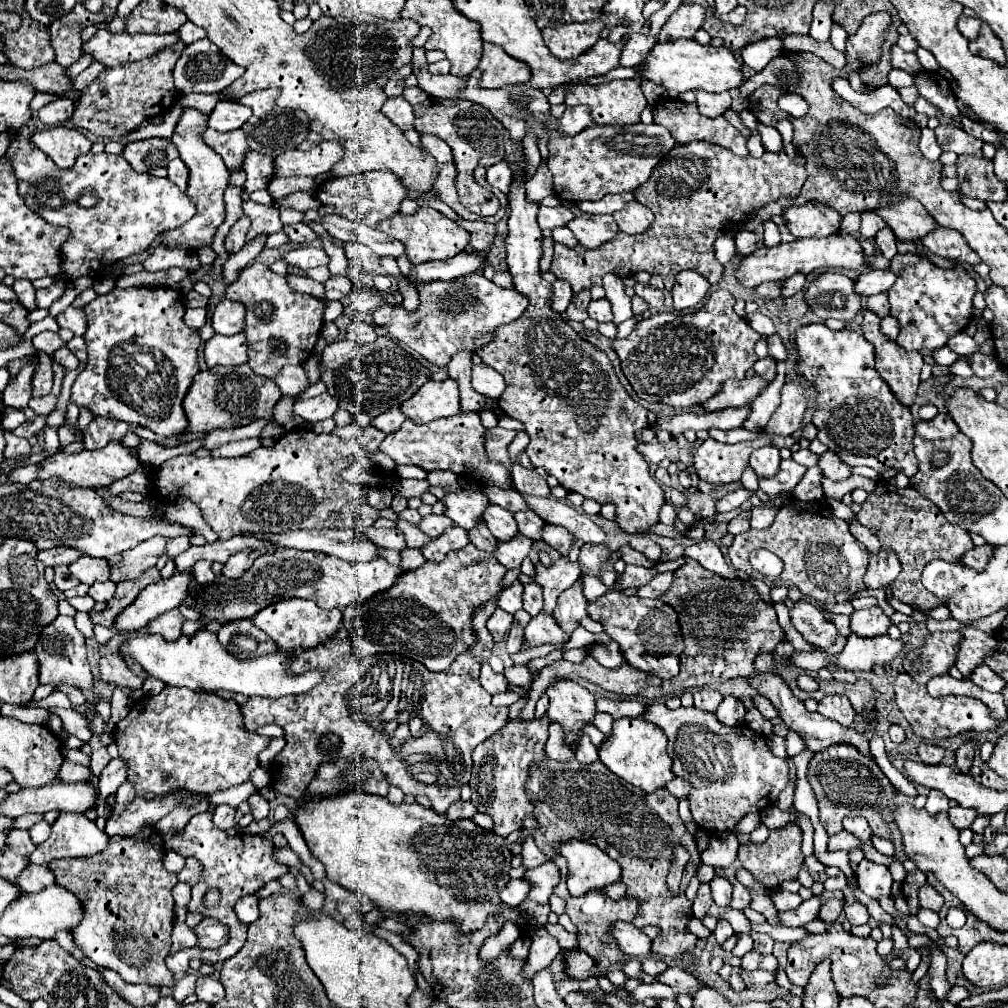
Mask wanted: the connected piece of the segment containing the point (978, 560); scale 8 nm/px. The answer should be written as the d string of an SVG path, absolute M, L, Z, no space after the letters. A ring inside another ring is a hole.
M982 545L982 547L972 547L970 551L966 551L962 555L962 565L966 567L978 567L978 571L982 571L982 567L986 567L986 559L990 559L990 551L992 545Z

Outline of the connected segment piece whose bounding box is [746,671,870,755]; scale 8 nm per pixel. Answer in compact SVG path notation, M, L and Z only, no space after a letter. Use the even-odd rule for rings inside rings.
M768 671L768 673L752 673L752 675L746 677L746 681L758 691L758 695L762 695L762 697L766 697L766 699L772 701L772 705L774 705L774 709L778 711L780 719L786 723L788 729L796 731L796 733L804 739L804 745L806 745L808 751L818 753L818 751L824 751L824 749L830 747L830 745L848 743L848 745L858 747L858 751L866 751L866 755L870 755L868 739L866 739L862 733L854 731L854 729L850 729L850 727L842 727L840 723L834 723L834 721L830 721L830 719L826 719L826 717L822 717L822 715L818 715L818 713L808 713L808 711L804 709L802 701L798 701L798 699L792 695L792 691L788 689L788 685L782 681L780 675L774 675L774 673L770 673L770 671Z

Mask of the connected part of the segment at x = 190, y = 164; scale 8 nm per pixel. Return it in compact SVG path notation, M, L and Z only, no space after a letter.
M184 109L184 115L182 115L178 127L176 127L176 133L170 137L172 143L180 151L180 159L188 167L188 187L186 187L184 193L188 195L190 201L194 201L196 213L184 225L180 225L176 229L170 229L170 231L164 231L162 233L162 243L164 245L174 243L178 249L188 249L188 251L198 251L202 247L212 245L216 229L224 223L224 199L222 199L222 193L224 193L226 185L230 183L230 171L226 169L222 157L218 153L214 153L202 141L202 131L208 127L206 121L208 121L208 117L202 115L200 111Z

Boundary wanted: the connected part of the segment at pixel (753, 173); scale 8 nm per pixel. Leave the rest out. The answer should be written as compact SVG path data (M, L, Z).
M688 143L688 145L678 145L674 151L670 151L652 171L650 179L642 183L636 191L634 197L638 203L646 205L654 213L654 223L650 229L646 229L640 235L624 235L618 233L614 239L606 241L602 247L596 249L586 249L580 243L572 249L562 243L554 243L554 259L550 265L550 271L558 277L570 283L572 291L578 293L582 287L590 289L592 283L590 279L594 275L606 275L614 273L618 277L630 277L636 275L636 271L648 271L650 275L660 275L664 281L666 289L672 289L674 277L682 269L692 269L704 275L710 285L716 285L722 277L722 265L714 257L714 239L718 231L724 231L730 225L740 225L744 223L752 213L756 213L762 205L780 199L780 197L796 197L806 181L806 159L802 153L796 149L796 159L788 157L786 151L766 151L760 159L754 157L738 157L732 151L726 151L724 147L714 147L712 143Z

